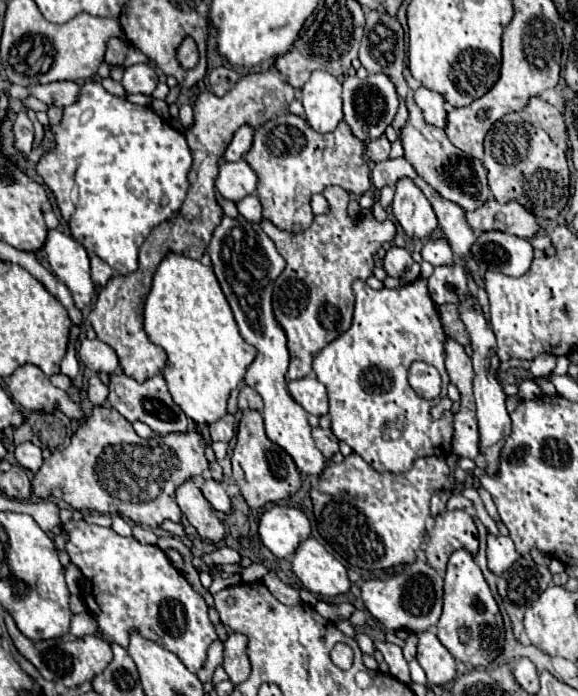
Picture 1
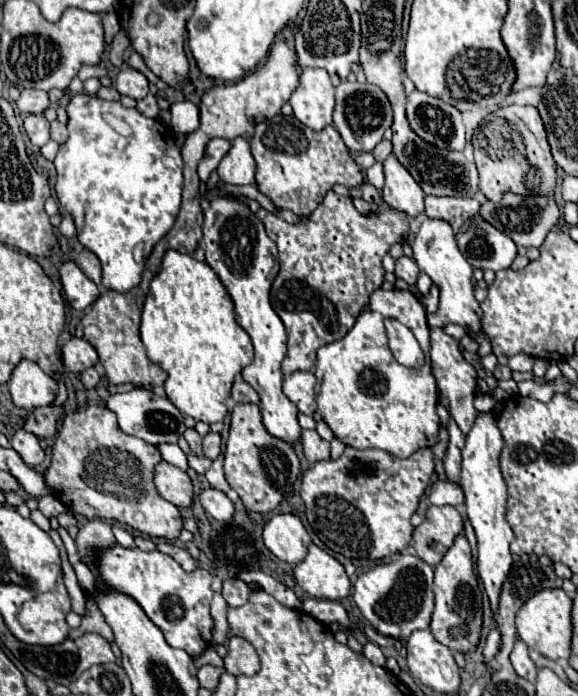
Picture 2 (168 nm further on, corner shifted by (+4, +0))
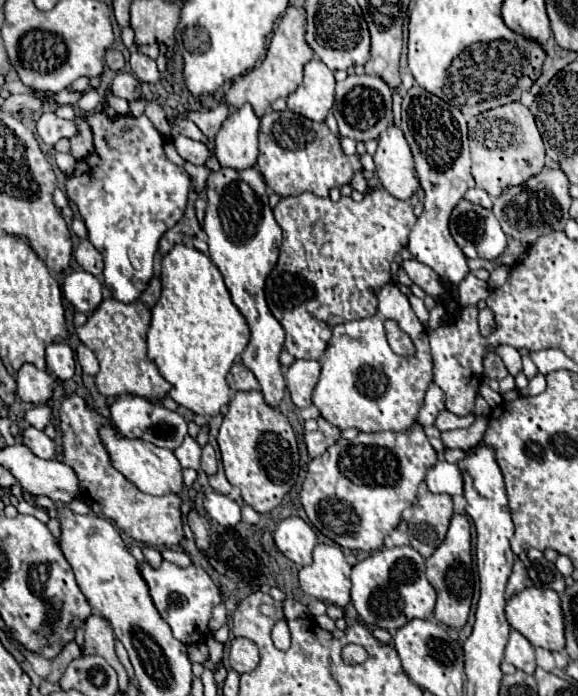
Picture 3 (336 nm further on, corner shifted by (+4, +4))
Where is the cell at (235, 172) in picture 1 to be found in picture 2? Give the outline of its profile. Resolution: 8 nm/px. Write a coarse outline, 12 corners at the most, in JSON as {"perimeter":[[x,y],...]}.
{"perimeter":[[231,140],[217,174],[227,184],[253,184],[249,142]]}

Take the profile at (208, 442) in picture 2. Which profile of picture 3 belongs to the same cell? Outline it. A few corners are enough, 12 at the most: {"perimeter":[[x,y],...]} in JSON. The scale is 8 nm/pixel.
{"perimeter":[[211,444],[203,446],[201,468],[215,474],[217,456]]}

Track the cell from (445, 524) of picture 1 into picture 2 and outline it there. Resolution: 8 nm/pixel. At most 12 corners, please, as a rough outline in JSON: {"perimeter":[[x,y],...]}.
{"perimeter":[[429,506],[411,546],[437,566],[461,532],[453,506]]}

